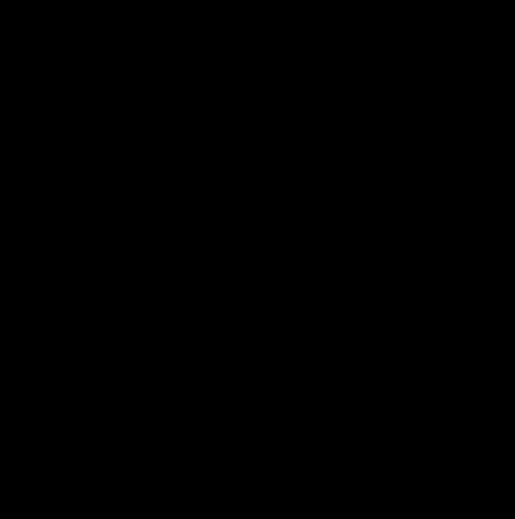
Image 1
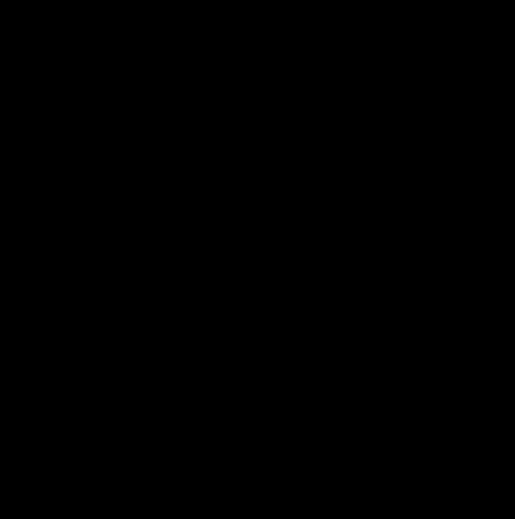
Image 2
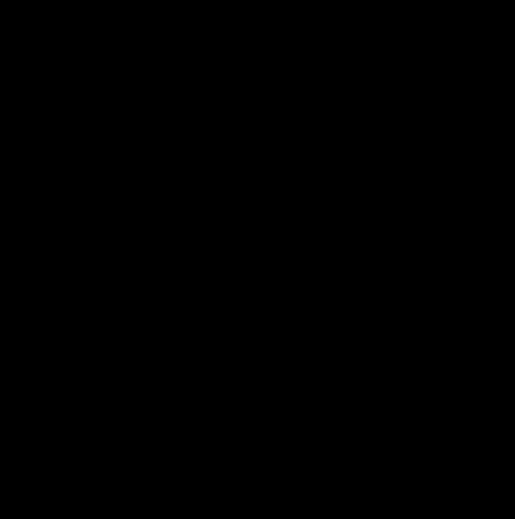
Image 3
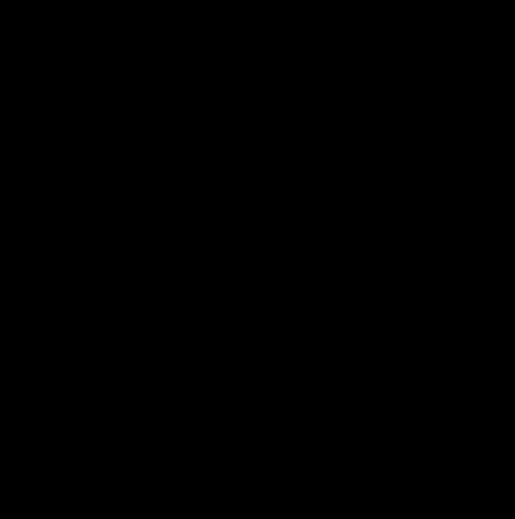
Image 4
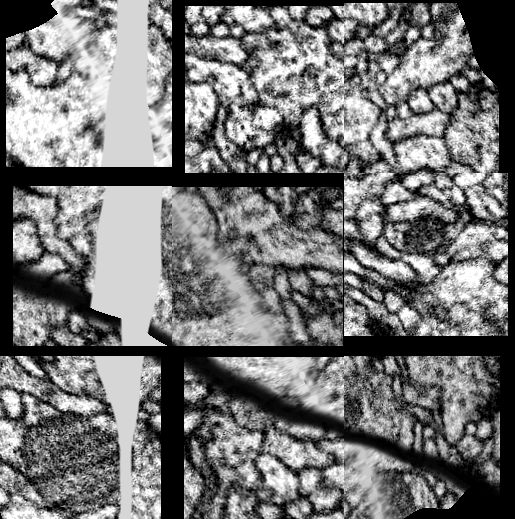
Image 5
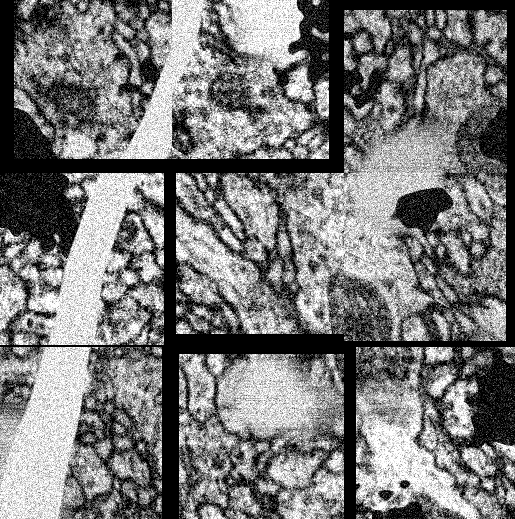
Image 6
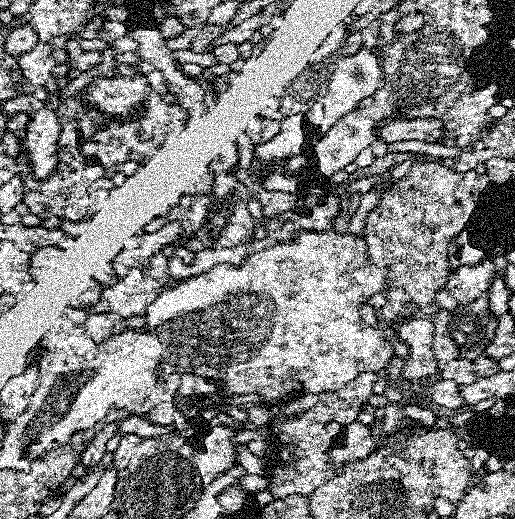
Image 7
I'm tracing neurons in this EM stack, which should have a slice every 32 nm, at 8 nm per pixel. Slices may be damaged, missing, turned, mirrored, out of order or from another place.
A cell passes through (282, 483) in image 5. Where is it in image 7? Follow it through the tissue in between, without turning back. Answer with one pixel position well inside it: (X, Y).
(465, 372)

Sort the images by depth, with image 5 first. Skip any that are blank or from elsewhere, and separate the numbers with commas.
5, 6, 7

